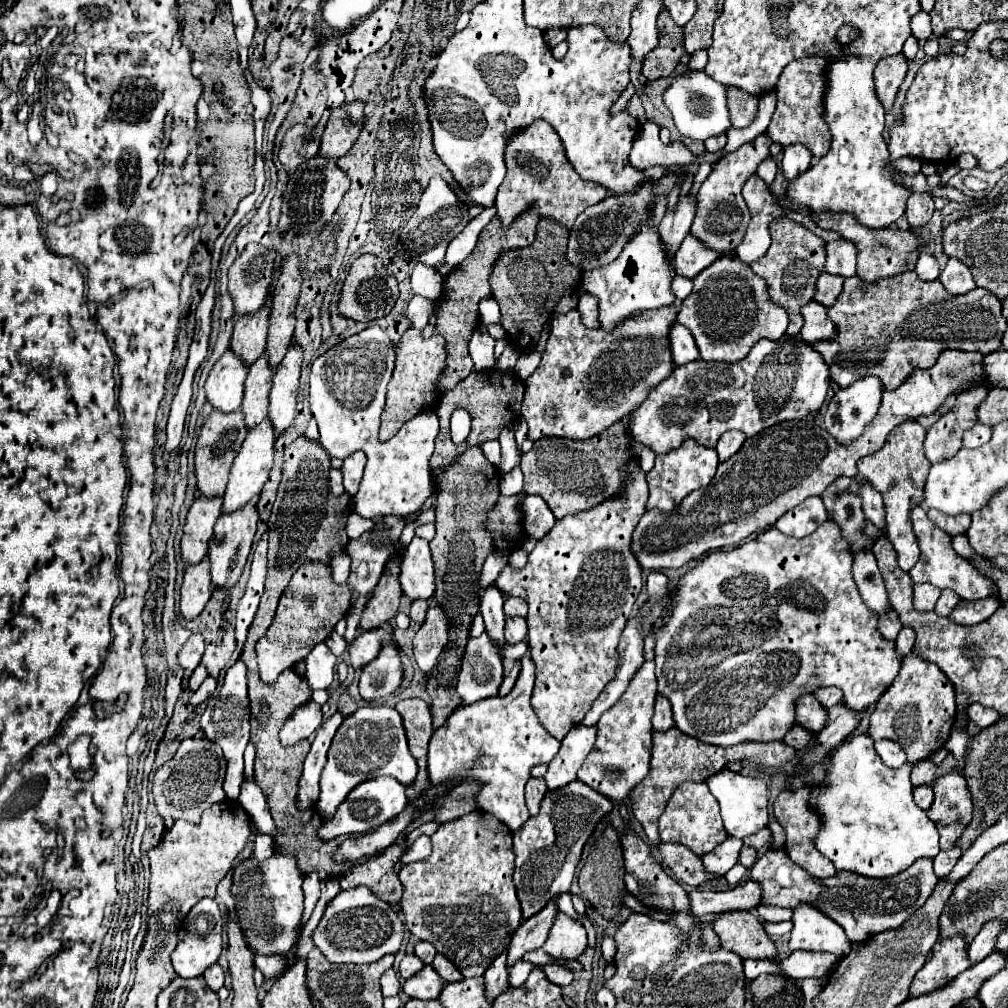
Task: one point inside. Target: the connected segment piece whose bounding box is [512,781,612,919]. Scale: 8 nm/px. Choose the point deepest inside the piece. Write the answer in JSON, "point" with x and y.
{"point":[545,866]}

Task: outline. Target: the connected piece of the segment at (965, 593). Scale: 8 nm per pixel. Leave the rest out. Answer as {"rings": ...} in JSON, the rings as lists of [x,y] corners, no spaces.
{"rings":[[[914,507],[910,511],[910,521],[912,521],[912,529],[914,535],[918,537],[918,545],[920,545],[920,559],[918,563],[908,571],[914,583],[932,583],[940,589],[952,589],[956,591],[962,599],[980,599],[980,597],[988,597],[994,591],[992,581],[980,575],[980,571],[964,557],[960,557],[952,545],[950,545],[950,535],[944,533],[940,527],[932,525],[932,521],[926,517],[926,511],[922,507]]]}

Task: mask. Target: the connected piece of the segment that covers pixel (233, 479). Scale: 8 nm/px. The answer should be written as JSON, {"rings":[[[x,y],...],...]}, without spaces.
{"rings":[[[264,419],[260,425],[256,425],[254,429],[248,431],[240,453],[234,459],[234,465],[230,469],[230,479],[228,479],[228,487],[224,493],[224,505],[222,505],[222,513],[234,513],[236,509],[242,509],[246,503],[250,503],[256,495],[260,495],[266,479],[268,479],[268,471],[272,469],[272,455],[274,455],[274,429],[270,425],[268,419]]]}

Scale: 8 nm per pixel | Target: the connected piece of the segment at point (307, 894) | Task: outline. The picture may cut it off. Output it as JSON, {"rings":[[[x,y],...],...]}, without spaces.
{"rings":[[[310,873],[306,879],[304,879],[304,917],[301,919],[300,928],[303,928],[310,919],[318,899],[320,899],[320,879],[316,873]]]}

